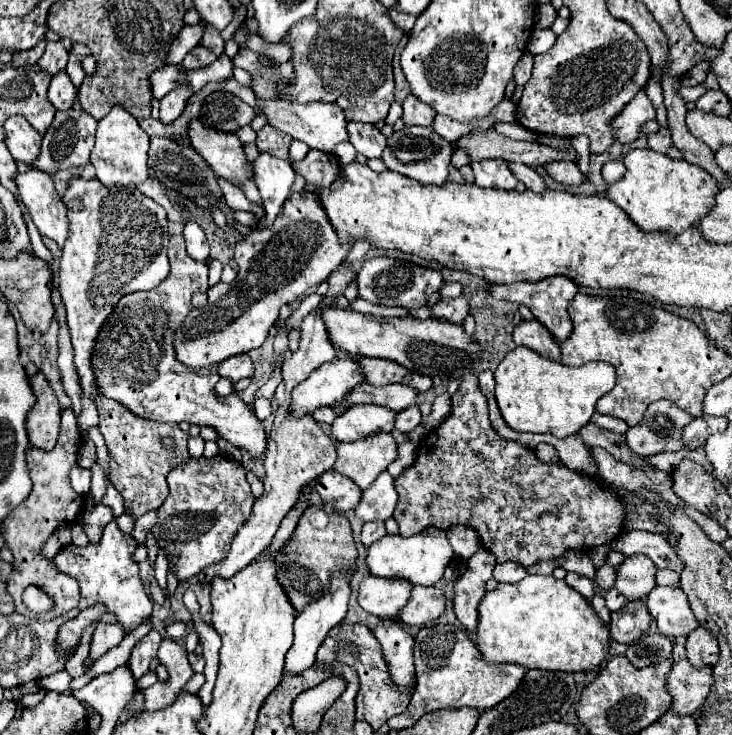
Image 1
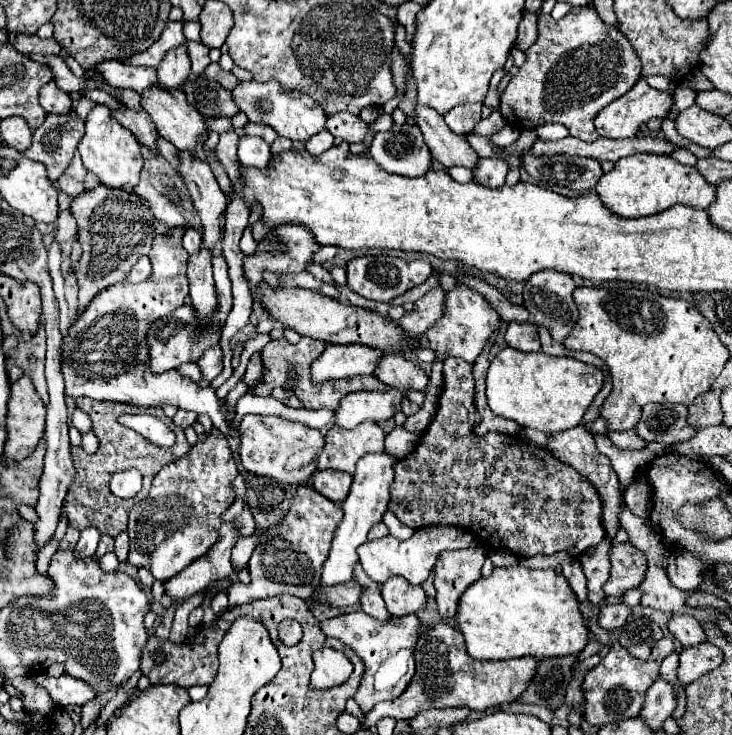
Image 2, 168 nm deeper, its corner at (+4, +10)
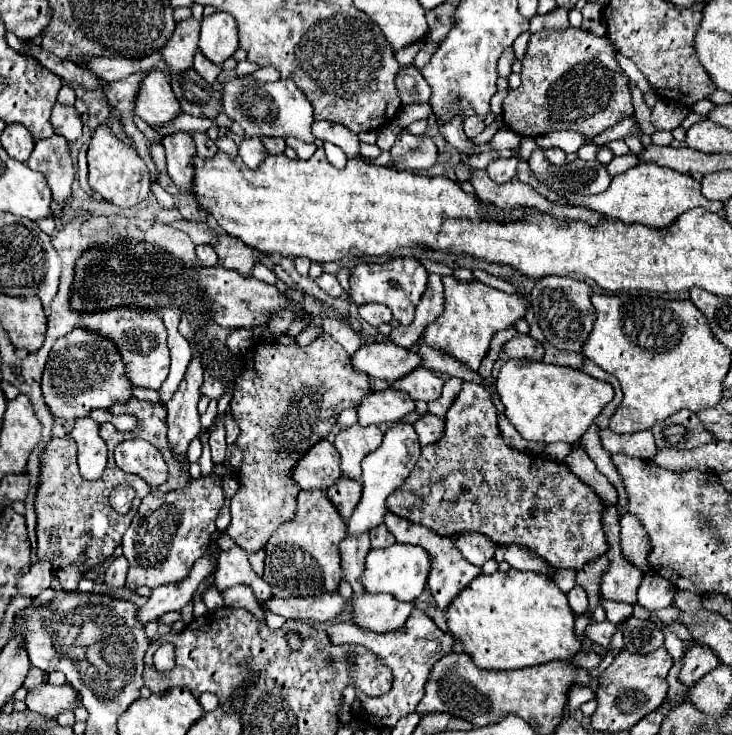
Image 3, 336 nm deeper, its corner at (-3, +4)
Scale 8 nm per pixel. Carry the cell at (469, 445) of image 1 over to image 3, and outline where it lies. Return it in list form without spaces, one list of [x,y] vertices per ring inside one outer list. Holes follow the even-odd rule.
[[[464,382],[460,394],[446,414],[446,432],[436,444],[422,448],[422,456],[408,480],[386,500],[388,510],[410,522],[422,524],[440,536],[478,532],[488,536],[498,546],[520,544],[536,552],[552,568],[580,570],[584,564],[608,552],[608,542],[602,530],[602,510],[598,496],[564,462],[546,456],[528,456],[504,444],[496,426],[496,406],[484,386]]]

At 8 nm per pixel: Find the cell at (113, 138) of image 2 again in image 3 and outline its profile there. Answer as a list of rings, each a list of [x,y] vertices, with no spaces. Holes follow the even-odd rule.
[[[98,126],[88,148],[88,184],[106,202],[118,208],[134,208],[150,192],[150,174],[136,150],[116,138],[108,126]]]

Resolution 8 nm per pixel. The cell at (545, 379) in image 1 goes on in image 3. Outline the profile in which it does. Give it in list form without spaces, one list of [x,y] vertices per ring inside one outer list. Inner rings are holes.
[[[508,360],[496,378],[504,414],[524,440],[530,442],[568,442],[574,444],[584,436],[600,410],[612,402],[614,388],[576,368],[554,366],[532,360]]]

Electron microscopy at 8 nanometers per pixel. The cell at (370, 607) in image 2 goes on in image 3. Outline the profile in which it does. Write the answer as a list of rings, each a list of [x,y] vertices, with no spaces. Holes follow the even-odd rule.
[[[364,532],[364,536],[346,536],[340,544],[338,544],[340,556],[342,556],[342,572],[344,572],[344,580],[350,582],[350,586],[354,588],[354,596],[356,594],[364,594],[364,588],[360,586],[360,574],[364,570],[364,560],[366,554],[370,550],[370,538],[368,532]]]

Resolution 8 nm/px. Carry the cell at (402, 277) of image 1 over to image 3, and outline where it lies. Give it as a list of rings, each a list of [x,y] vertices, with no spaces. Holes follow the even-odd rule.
[[[394,258],[382,264],[356,264],[350,272],[350,298],[358,306],[366,302],[386,304],[392,310],[394,320],[408,326],[414,320],[414,310],[426,290],[426,282],[428,272],[416,258]]]

